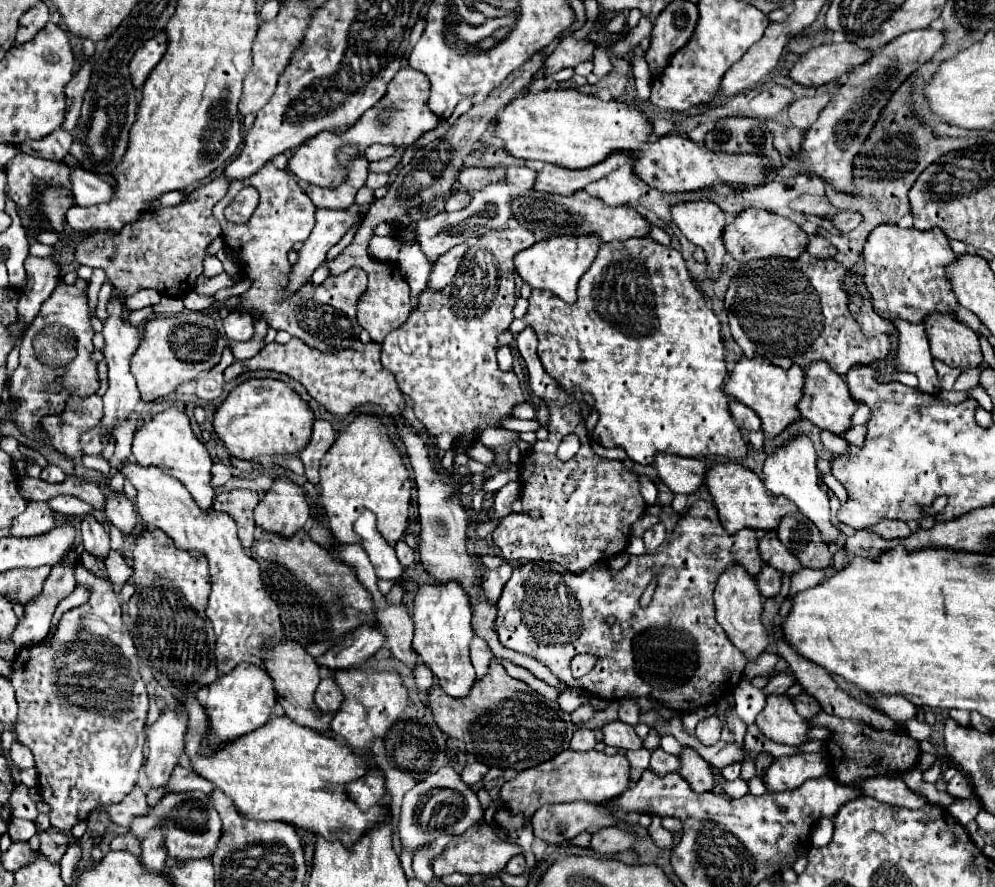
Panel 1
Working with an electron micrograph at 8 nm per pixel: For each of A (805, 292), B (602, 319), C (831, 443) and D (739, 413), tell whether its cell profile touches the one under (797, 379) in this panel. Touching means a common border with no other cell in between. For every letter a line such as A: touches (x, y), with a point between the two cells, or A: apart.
A: touches (773, 363)
B: touches (724, 385)
C: apart
D: touches (750, 408)

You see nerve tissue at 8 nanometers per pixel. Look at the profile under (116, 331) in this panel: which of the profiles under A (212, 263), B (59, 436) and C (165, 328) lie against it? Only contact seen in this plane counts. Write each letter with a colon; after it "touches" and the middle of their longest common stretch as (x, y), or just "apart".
A: apart
B: touches (102, 409)
C: touches (130, 368)

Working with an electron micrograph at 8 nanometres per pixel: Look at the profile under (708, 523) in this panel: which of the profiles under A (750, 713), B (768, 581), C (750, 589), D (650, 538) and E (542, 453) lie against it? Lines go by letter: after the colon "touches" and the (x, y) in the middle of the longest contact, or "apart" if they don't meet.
A: touches (735, 686)
B: touches (759, 570)
C: touches (714, 607)
D: touches (661, 546)
E: touches (539, 560)

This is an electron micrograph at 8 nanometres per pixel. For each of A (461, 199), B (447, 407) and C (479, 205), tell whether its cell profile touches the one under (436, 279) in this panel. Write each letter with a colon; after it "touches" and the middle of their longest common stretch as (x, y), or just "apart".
A: apart
B: touches (453, 276)
C: touches (447, 251)

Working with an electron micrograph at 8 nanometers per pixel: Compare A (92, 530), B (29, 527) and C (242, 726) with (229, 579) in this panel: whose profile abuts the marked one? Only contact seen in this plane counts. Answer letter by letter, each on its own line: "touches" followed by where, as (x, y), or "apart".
A: apart
B: apart
C: touches (241, 664)

